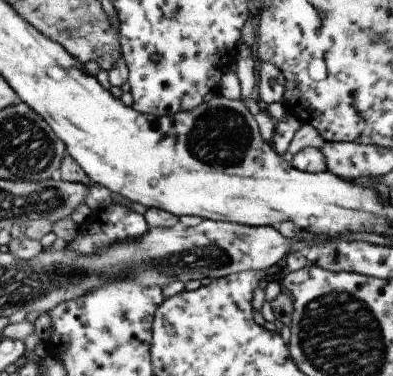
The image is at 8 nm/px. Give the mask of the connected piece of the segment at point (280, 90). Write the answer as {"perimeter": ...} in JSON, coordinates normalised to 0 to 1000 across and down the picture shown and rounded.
{"perimeter":[[[662,165],[656,176],[656,250],[679,277],[712,274],[730,255],[728,202],[695,168]]]}

